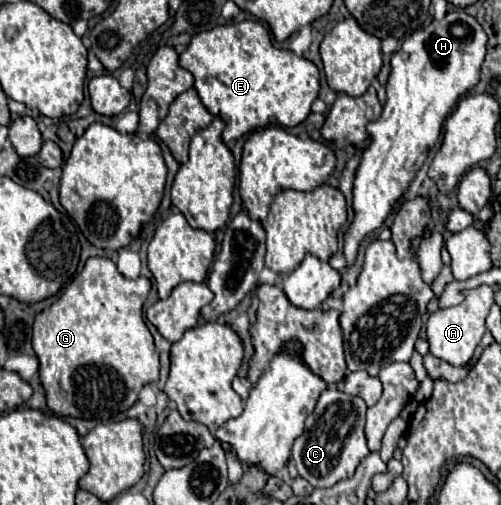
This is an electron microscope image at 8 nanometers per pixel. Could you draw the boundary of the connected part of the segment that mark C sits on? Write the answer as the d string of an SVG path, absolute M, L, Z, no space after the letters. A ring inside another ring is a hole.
M336 387L326 389L316 409L306 419L304 433L292 445L292 461L300 473L314 489L328 489L344 479L354 477L358 465L370 453L364 439L364 421L366 421L366 403L362 399L346 395Z

